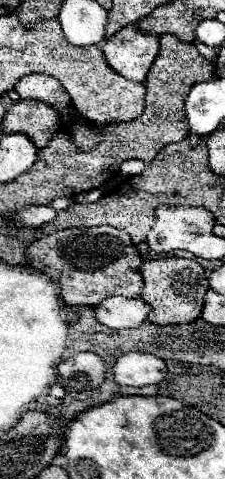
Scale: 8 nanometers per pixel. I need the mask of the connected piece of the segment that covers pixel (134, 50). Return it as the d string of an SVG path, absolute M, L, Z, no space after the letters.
M131 23L109 37L101 49L113 71L133 83L143 83L159 53L159 37L149 35L147 31L141 31L137 23Z

